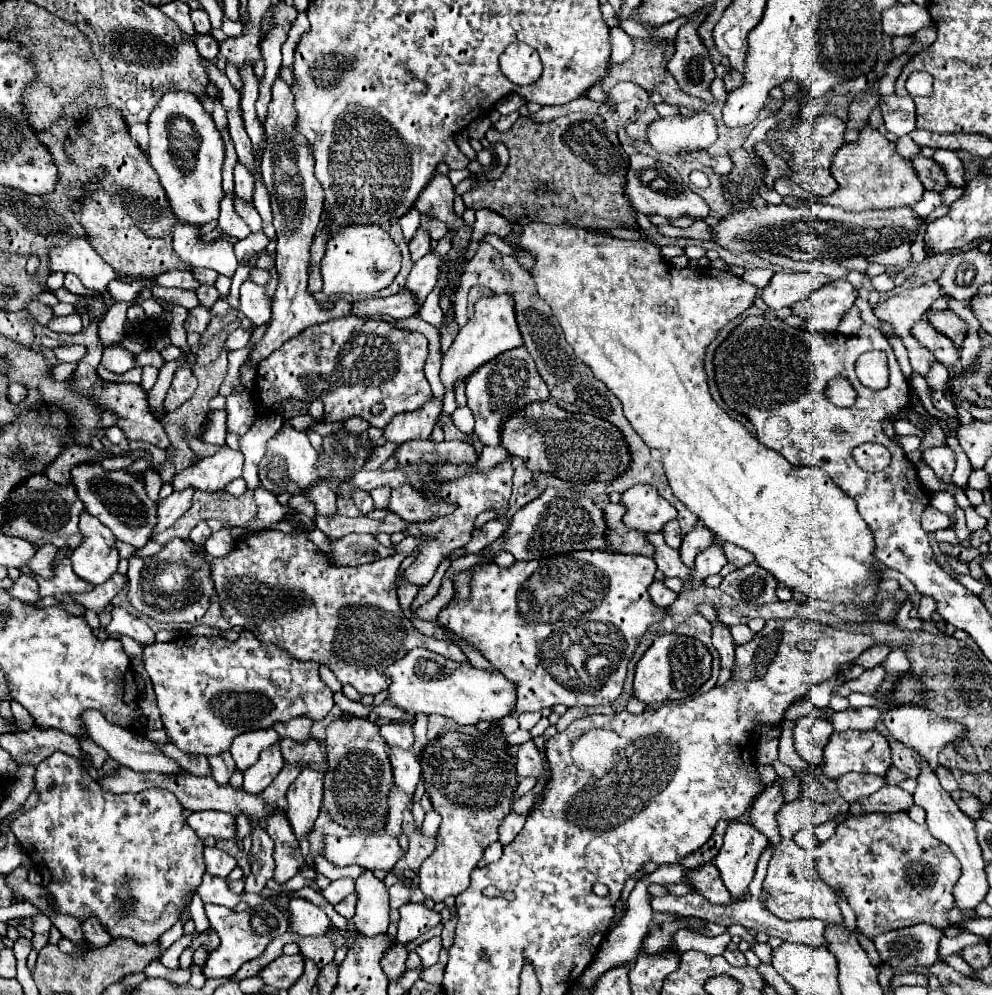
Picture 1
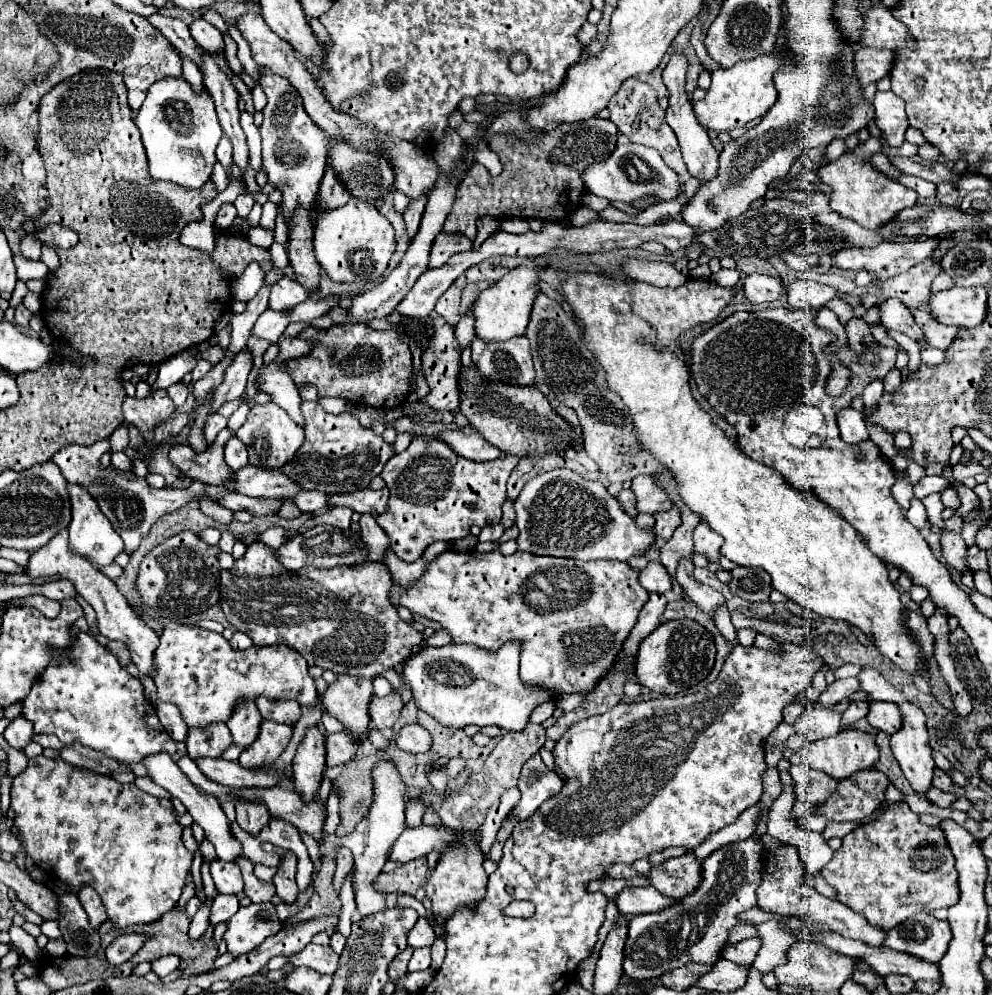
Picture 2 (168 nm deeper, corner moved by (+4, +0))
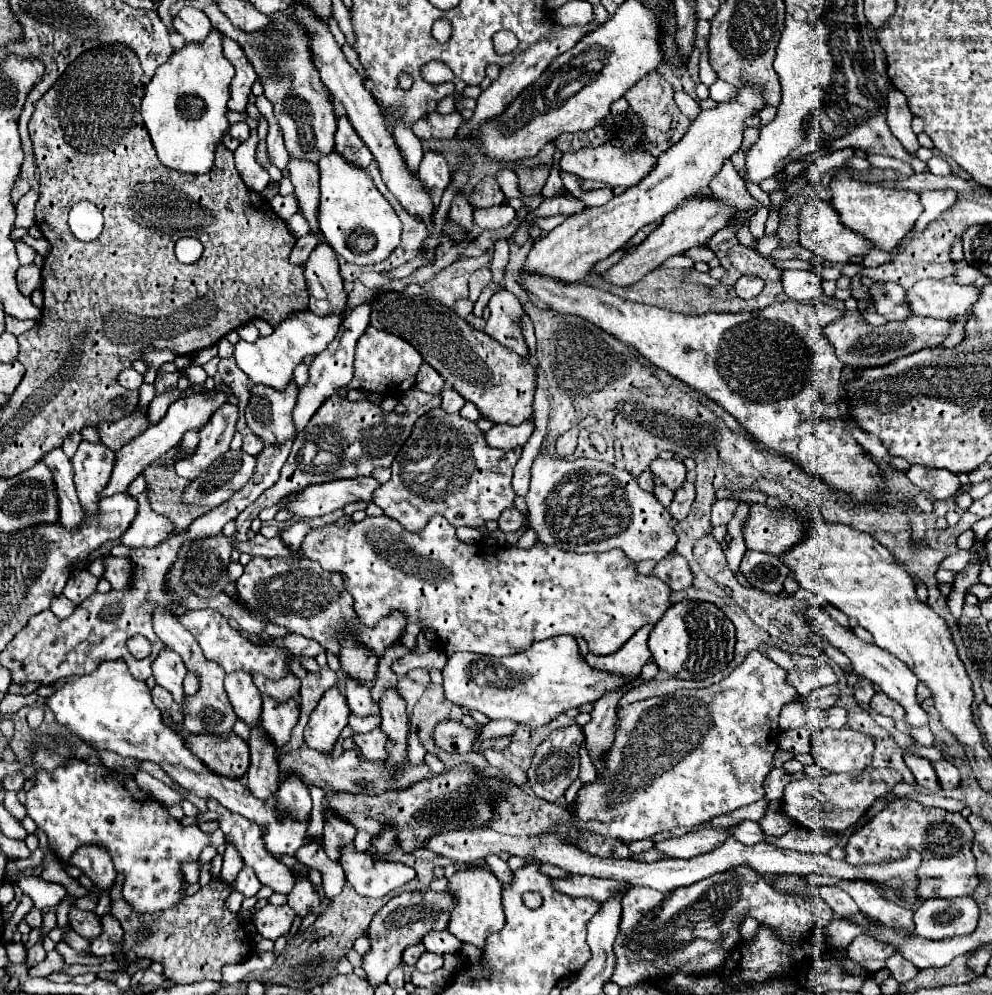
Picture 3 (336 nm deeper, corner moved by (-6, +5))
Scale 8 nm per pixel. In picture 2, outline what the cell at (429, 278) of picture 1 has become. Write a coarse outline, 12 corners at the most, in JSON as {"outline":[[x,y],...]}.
{"outline":[[440,234],[432,244],[430,266],[448,262],[456,252],[472,248],[472,240]]}

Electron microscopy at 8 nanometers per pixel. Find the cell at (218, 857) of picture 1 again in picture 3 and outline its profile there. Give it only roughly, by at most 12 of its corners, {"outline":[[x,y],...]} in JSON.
{"outline":[[244,867],[234,889],[254,897],[262,883],[250,867]]}

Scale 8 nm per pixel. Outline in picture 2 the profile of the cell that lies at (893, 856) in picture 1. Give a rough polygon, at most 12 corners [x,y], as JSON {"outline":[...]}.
{"outline":[[904,802],[822,870],[874,928],[958,902],[938,826]]}

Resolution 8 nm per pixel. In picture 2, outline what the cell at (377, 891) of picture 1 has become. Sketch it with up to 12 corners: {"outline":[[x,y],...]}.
{"outline":[[374,768],[374,802],[338,842],[354,854],[360,916],[386,910],[376,878],[404,832],[404,784]]}

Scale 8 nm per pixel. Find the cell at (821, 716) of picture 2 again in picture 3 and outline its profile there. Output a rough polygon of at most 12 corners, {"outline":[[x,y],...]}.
{"outline":[[834,705],[826,711],[826,725],[842,729],[846,709]]}

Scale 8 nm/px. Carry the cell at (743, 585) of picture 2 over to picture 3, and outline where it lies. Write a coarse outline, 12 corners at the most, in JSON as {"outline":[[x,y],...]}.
{"outline":[[746,551],[740,571],[752,587],[780,593],[790,569],[776,555]]}

